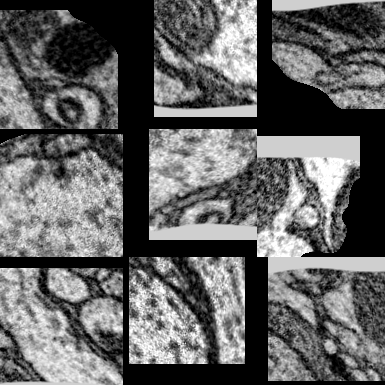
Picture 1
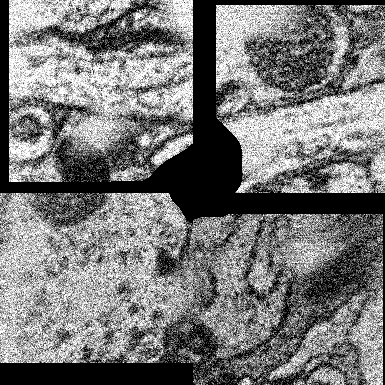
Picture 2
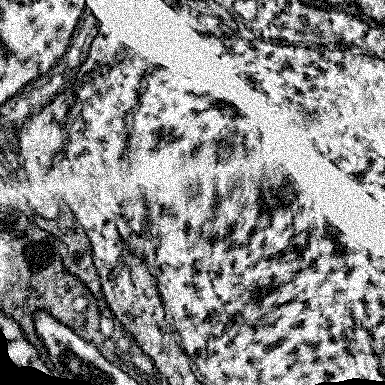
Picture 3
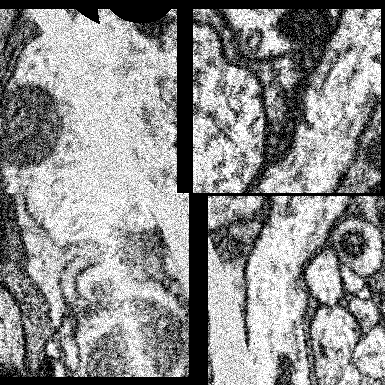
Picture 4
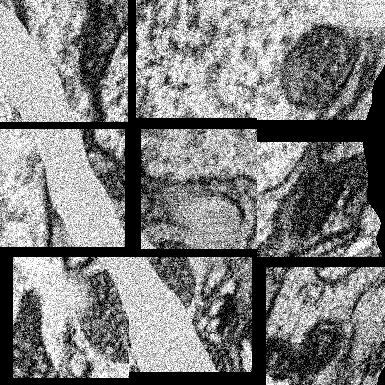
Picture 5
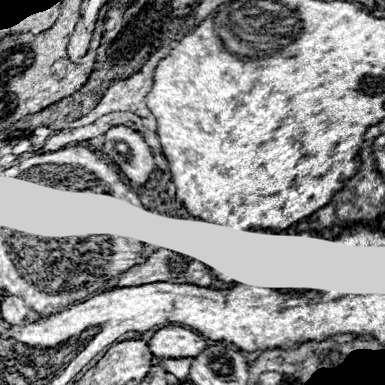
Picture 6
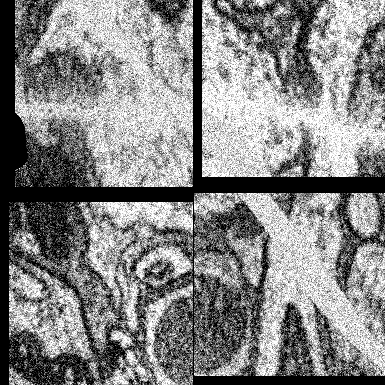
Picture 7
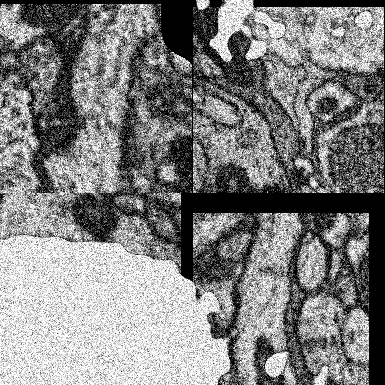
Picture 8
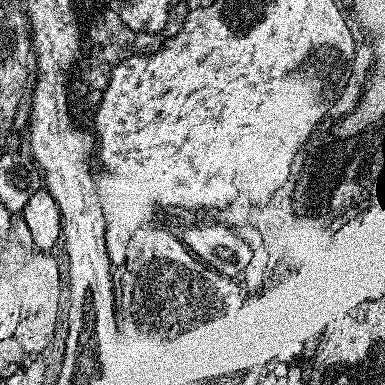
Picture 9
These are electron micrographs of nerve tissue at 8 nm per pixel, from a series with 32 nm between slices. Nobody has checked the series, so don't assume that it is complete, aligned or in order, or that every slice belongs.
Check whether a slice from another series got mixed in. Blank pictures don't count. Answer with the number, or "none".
3

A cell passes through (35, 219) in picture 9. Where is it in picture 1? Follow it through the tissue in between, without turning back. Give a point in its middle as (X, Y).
(64, 284)

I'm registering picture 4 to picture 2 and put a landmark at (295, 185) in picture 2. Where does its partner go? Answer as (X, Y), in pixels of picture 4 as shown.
(323, 376)

